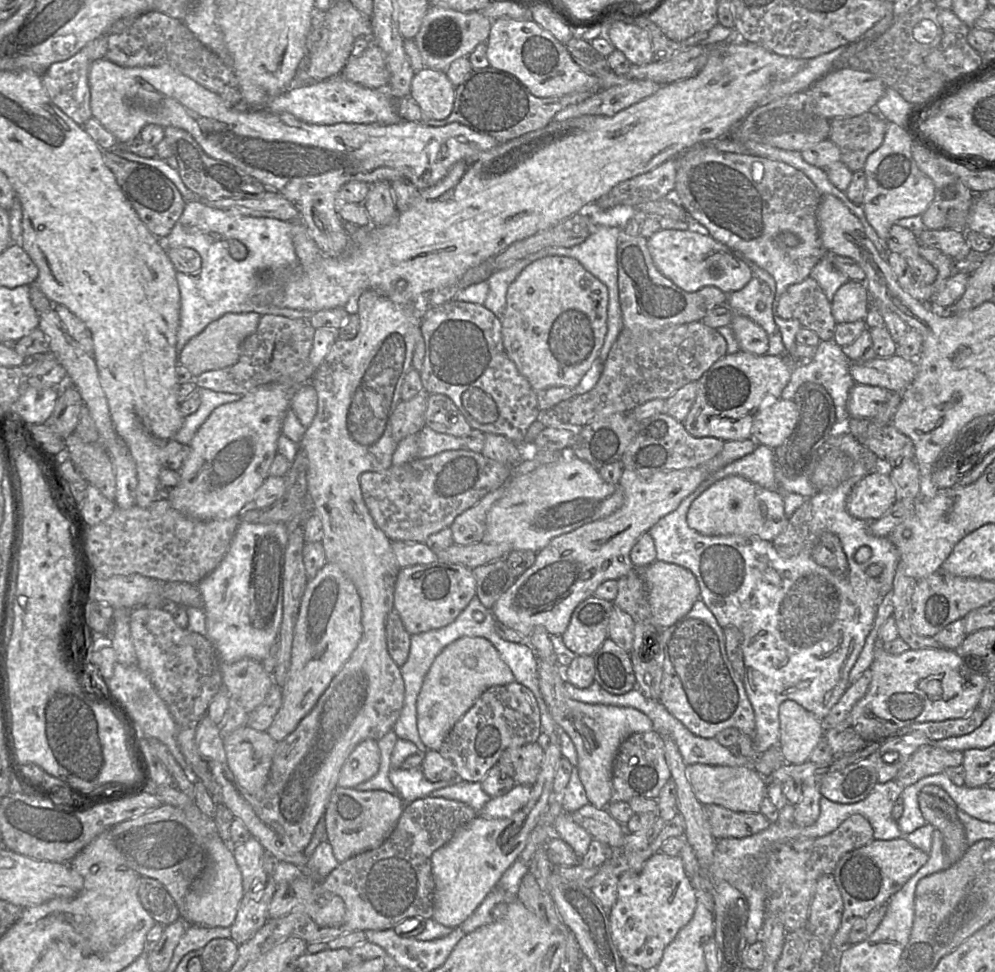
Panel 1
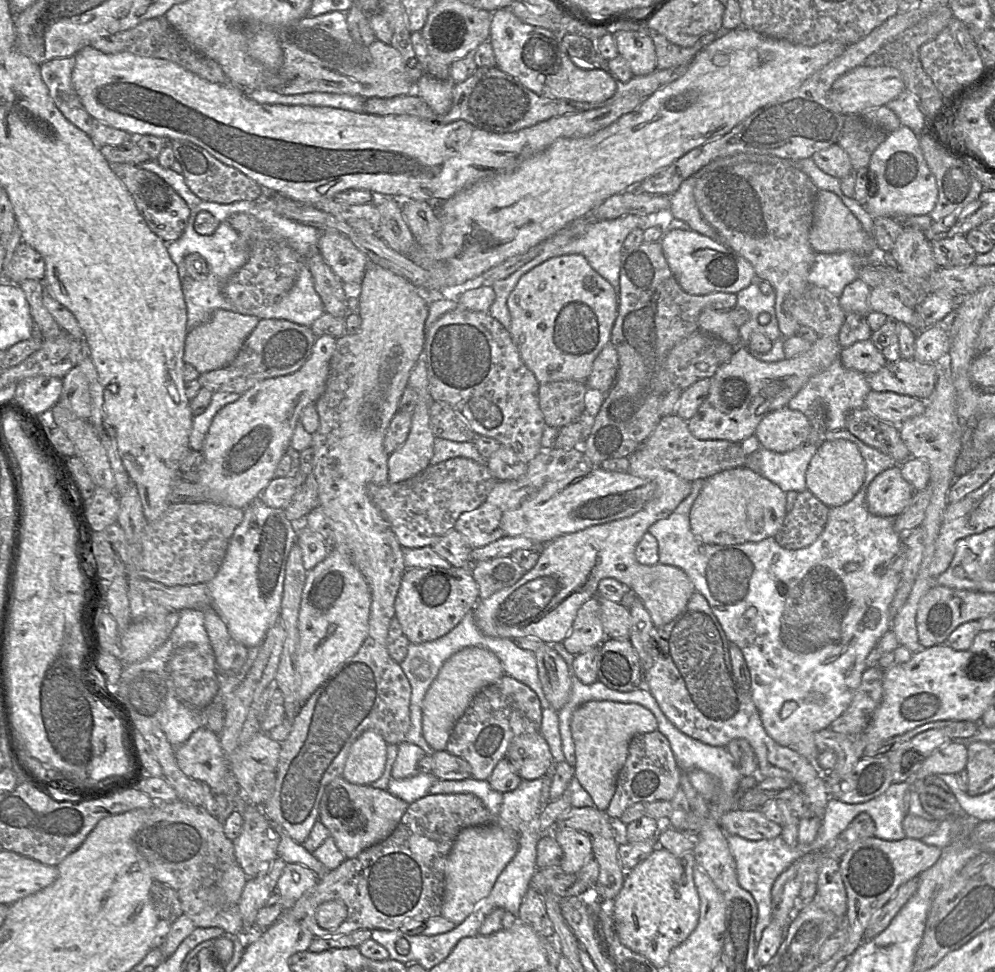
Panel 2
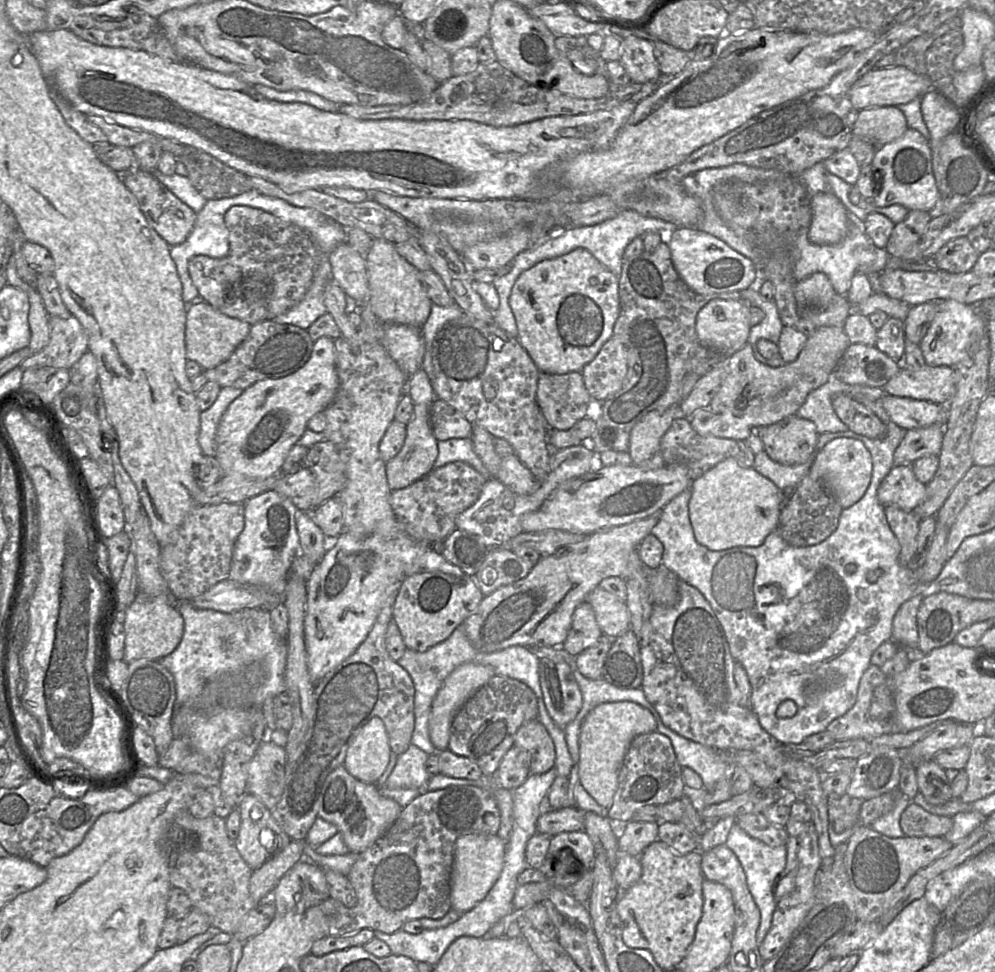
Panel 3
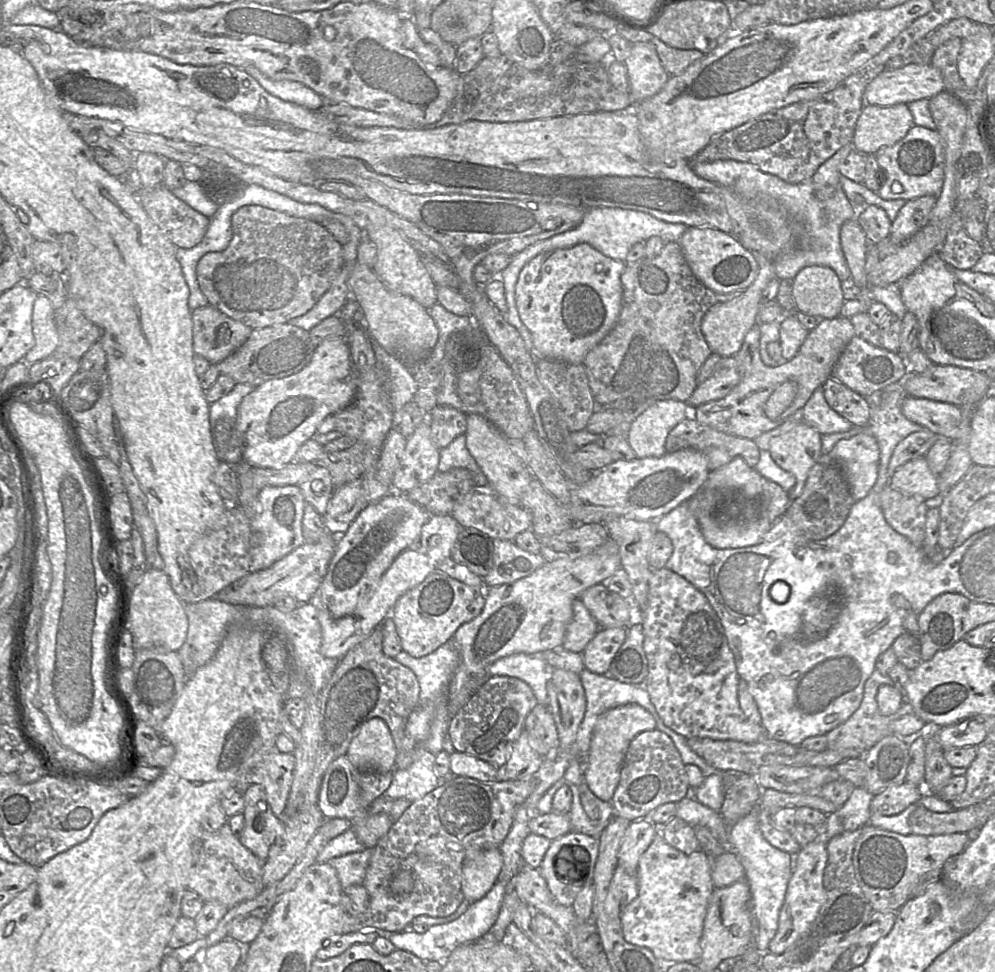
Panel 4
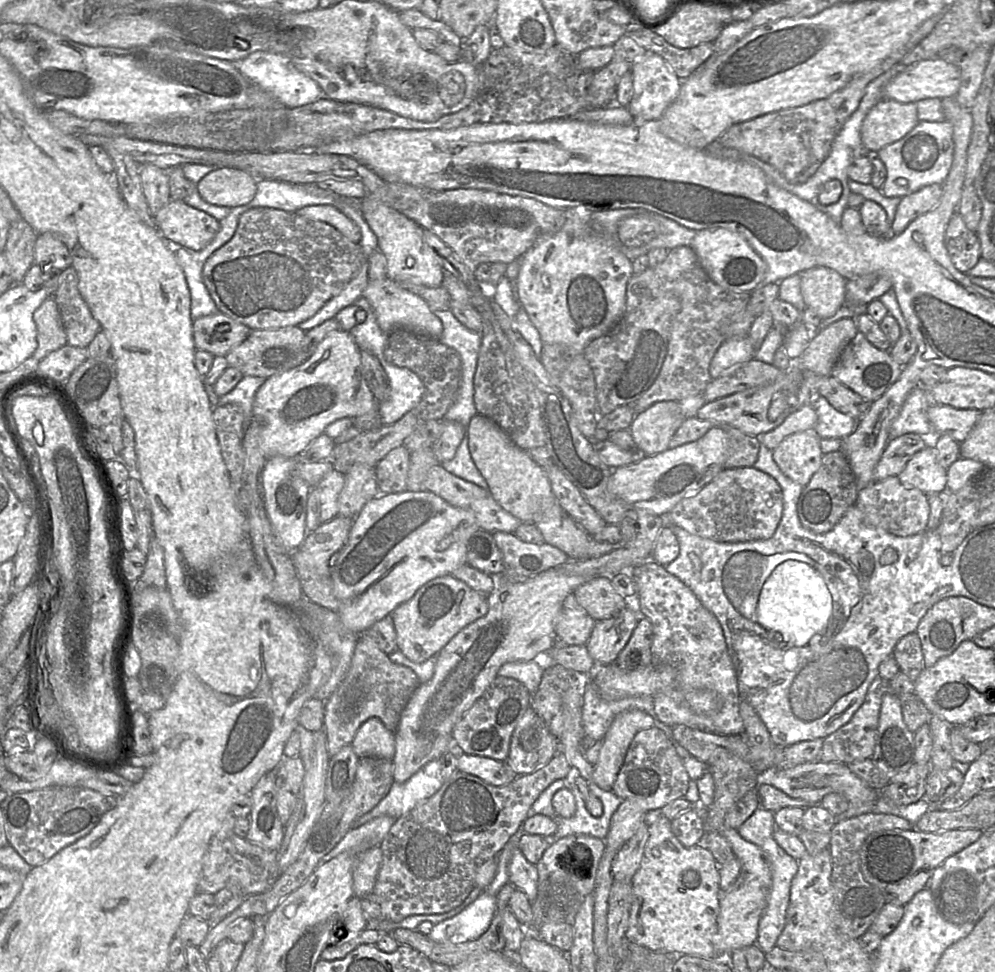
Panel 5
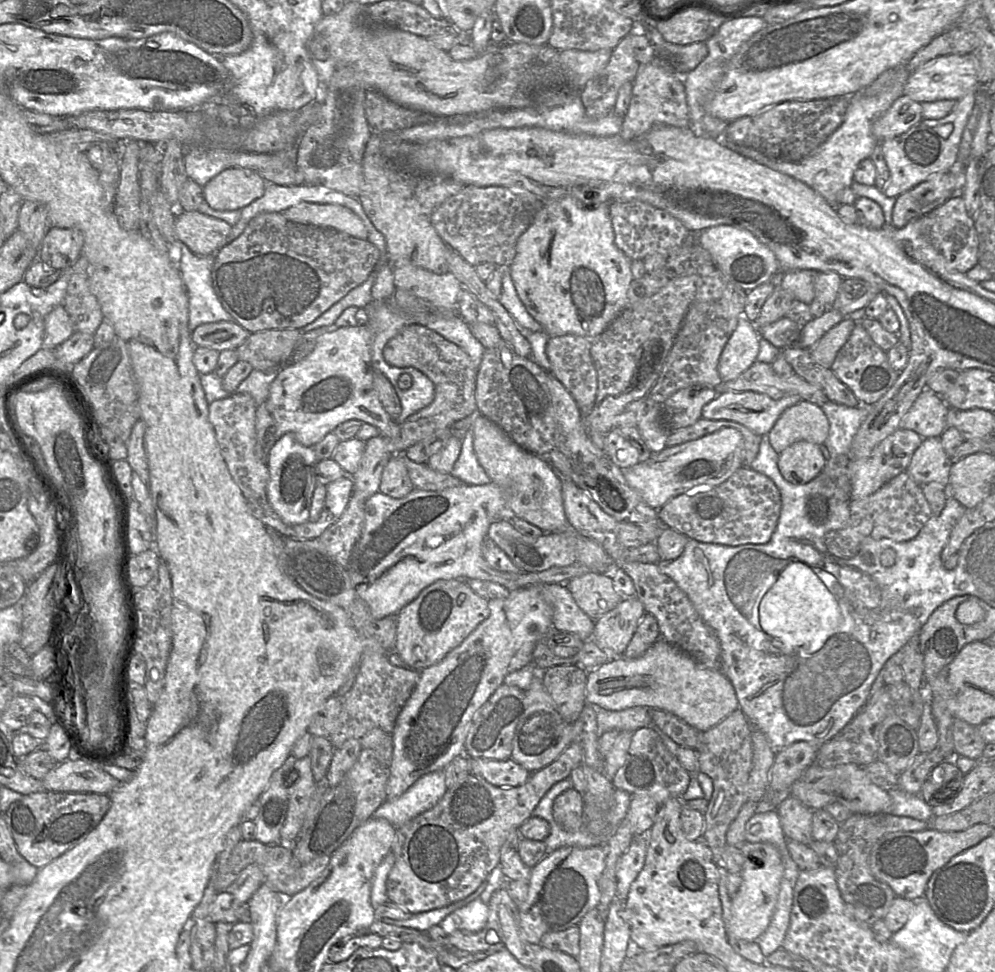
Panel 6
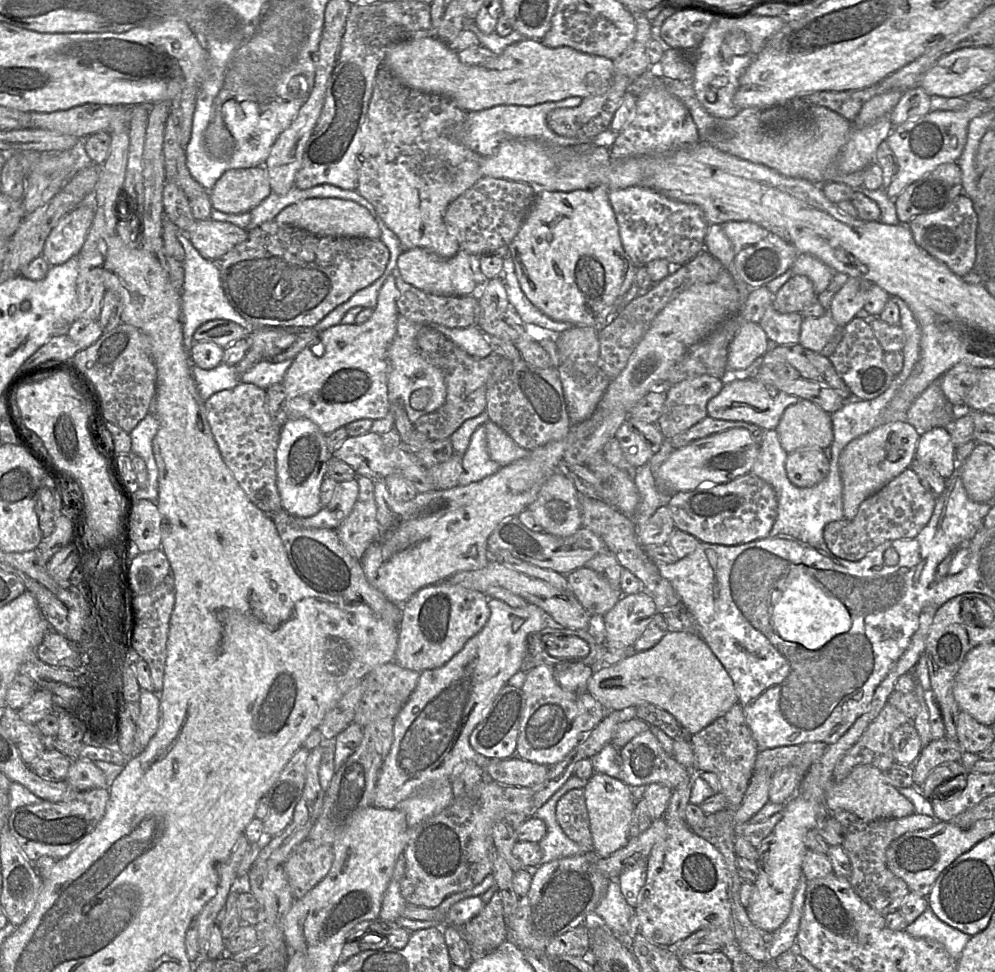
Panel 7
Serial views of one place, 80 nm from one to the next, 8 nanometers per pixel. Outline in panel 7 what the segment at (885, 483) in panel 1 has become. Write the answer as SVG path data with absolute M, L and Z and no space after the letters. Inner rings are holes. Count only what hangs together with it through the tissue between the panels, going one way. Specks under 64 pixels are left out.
M934 427L920 435L915 458L947 480L956 469L955 452L948 429Z

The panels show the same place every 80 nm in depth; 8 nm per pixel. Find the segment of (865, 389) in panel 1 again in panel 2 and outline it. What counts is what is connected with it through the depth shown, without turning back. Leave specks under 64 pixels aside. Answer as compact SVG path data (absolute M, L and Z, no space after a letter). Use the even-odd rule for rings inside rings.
M871 390L864 407L878 418L899 426L905 420L922 414L926 401L911 395Z

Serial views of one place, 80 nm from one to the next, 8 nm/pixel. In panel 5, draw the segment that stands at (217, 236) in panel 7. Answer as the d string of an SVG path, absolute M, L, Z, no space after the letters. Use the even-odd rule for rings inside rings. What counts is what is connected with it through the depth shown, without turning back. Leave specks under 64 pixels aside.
M173 199L153 219L156 228L169 243L194 251L208 245L220 228L220 222L213 216Z

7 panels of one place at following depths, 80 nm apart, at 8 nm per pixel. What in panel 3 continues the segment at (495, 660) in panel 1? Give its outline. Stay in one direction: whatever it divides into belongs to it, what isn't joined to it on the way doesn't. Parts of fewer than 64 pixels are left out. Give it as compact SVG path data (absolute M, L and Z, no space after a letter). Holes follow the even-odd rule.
M468 662L455 668L444 680L433 702L429 736L437 751L448 750L452 721L466 701L493 676L491 666Z

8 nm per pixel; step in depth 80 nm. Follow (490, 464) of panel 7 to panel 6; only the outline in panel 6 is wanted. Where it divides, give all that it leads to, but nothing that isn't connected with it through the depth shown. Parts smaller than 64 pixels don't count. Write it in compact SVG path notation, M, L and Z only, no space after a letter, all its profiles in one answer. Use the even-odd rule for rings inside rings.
M471 430L462 439L460 454L449 474L465 484L483 485L491 481L474 452Z

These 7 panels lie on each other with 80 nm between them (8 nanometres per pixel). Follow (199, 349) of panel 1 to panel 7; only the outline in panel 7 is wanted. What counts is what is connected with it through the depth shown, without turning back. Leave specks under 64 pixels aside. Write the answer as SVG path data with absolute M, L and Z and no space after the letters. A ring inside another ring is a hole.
M216 319L205 322L194 333L194 342L213 342L222 348L226 348L236 341L248 337L245 328L235 322Z

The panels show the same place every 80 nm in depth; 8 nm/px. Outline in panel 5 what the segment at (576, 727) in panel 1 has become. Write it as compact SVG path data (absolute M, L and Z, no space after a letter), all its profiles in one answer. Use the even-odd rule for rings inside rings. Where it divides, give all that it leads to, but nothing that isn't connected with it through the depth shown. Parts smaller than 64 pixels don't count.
M641 710L619 713L603 737L599 757L594 765L593 782L603 790L611 790L623 765L634 736L654 726L653 719Z

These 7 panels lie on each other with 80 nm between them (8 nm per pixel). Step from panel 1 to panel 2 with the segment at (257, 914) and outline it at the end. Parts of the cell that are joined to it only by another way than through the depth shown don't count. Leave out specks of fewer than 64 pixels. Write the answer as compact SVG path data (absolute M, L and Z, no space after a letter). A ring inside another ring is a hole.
M278 857L262 874L247 880L238 903L238 909L246 931L255 928L257 913L270 896L276 893L278 879L286 865L287 863Z

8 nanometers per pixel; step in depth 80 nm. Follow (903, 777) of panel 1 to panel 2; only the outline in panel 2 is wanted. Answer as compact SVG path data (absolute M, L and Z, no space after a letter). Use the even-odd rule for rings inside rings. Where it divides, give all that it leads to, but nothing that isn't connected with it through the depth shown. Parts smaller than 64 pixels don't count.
M952 741L932 752L915 774L915 779L932 774L956 774L965 769L968 745L964 741Z

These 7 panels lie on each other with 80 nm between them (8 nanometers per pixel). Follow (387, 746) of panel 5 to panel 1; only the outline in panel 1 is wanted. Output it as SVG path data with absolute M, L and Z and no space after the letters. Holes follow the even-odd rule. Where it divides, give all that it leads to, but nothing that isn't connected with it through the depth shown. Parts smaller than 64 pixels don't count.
M364 740L355 747L342 766L337 785L354 788L372 778L378 772L379 766L380 750L377 741Z

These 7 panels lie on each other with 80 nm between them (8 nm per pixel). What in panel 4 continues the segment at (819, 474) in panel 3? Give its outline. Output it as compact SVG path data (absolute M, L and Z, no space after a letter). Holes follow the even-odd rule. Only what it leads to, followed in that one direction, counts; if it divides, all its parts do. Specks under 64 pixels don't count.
M860 433L841 439L826 457L841 466L855 501L870 492L878 477L880 460L880 450L874 436Z

